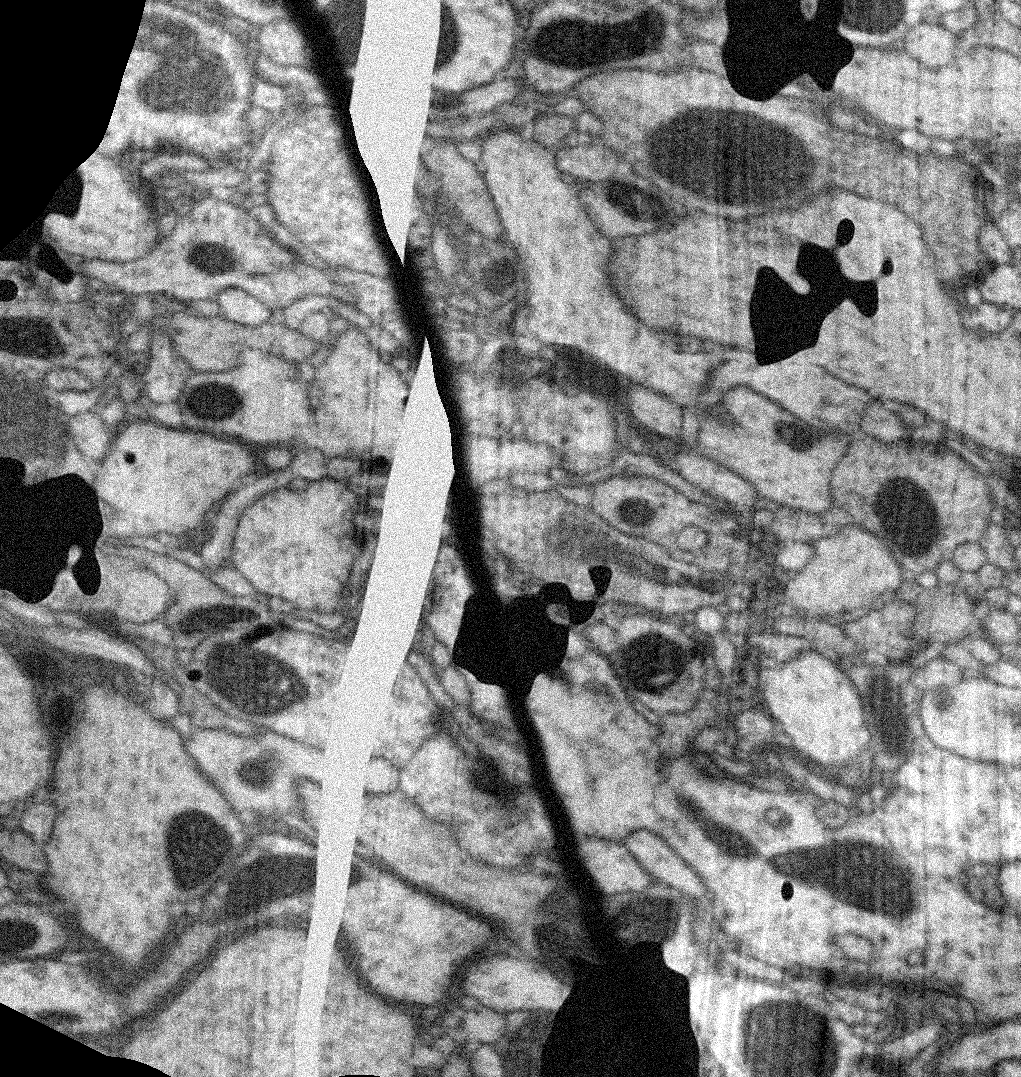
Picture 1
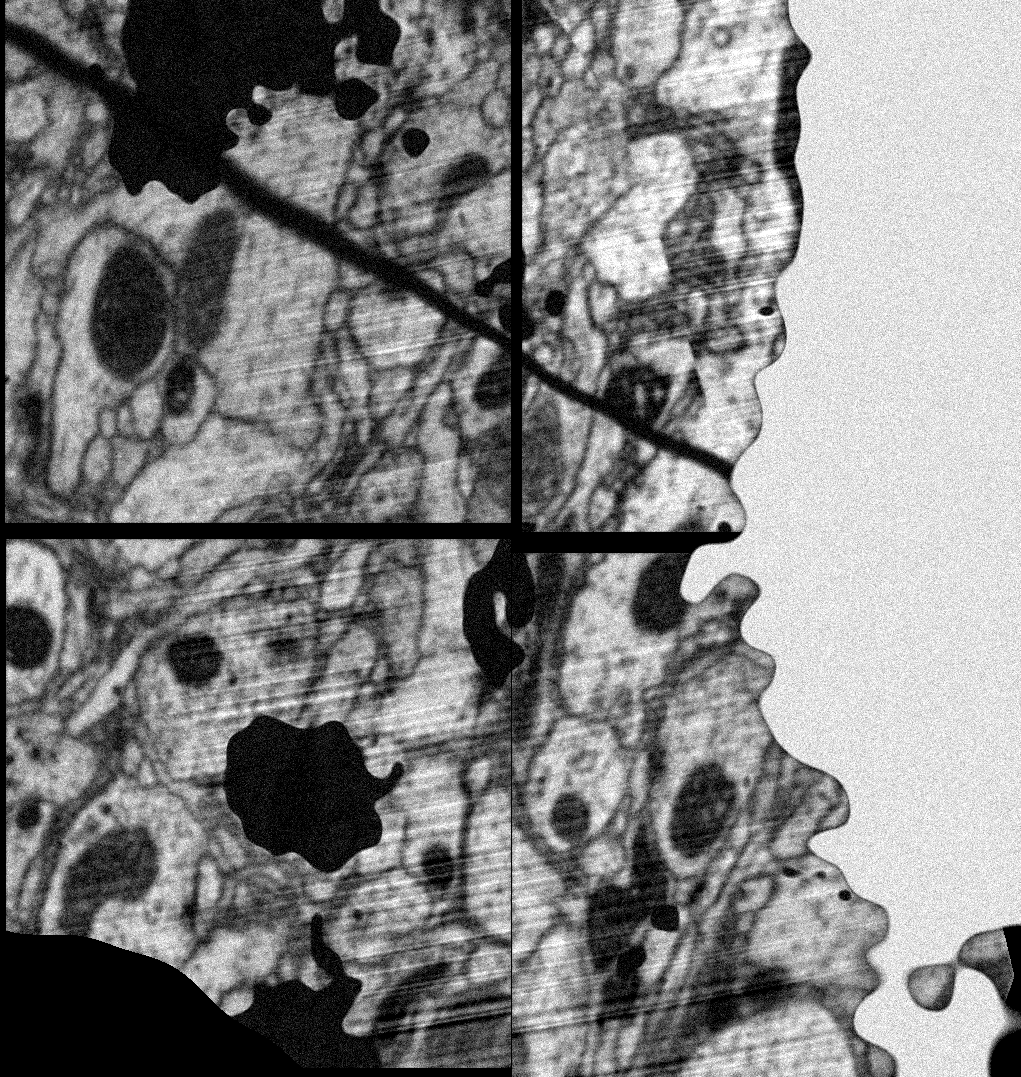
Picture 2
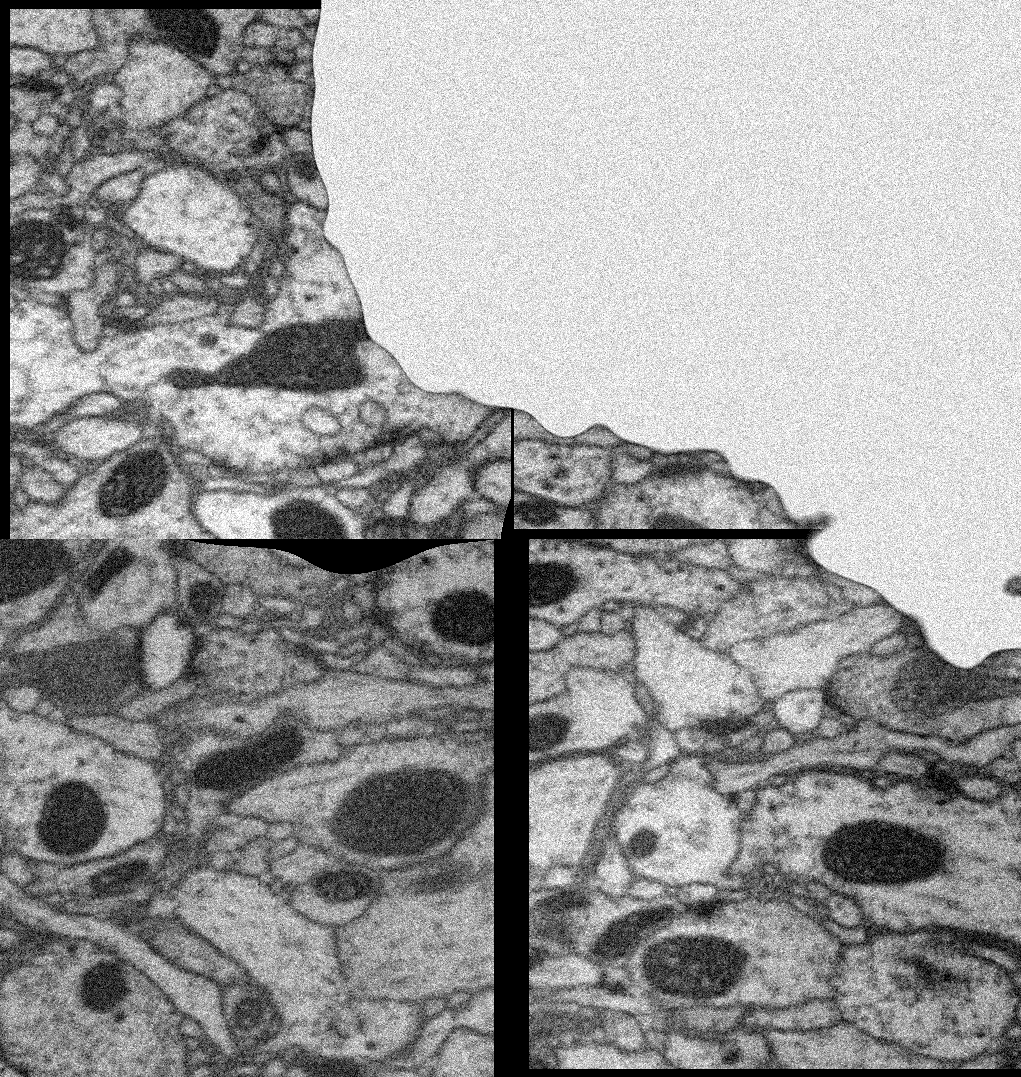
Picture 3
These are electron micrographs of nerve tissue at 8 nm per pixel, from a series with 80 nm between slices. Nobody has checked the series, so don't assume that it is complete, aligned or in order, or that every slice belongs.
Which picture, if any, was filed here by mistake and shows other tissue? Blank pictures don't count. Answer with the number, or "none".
none

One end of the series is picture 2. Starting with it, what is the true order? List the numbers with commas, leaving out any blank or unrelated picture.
2, 3, 1

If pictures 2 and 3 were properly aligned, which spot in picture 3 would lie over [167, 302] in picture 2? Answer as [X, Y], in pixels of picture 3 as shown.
[414, 845]

